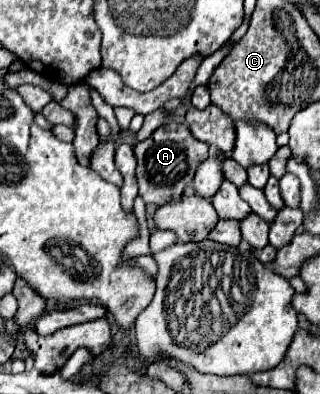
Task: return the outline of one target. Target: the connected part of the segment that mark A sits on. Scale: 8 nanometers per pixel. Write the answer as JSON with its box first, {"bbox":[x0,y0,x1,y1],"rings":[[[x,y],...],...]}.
{"bbox":[134,122,210,206],"rings":[[[166,122],[152,132],[150,138],[138,142],[134,146],[134,154],[138,160],[136,178],[138,178],[138,194],[146,204],[164,206],[168,202],[180,200],[184,190],[192,184],[198,166],[208,158],[210,146],[196,140],[186,124]]]}

